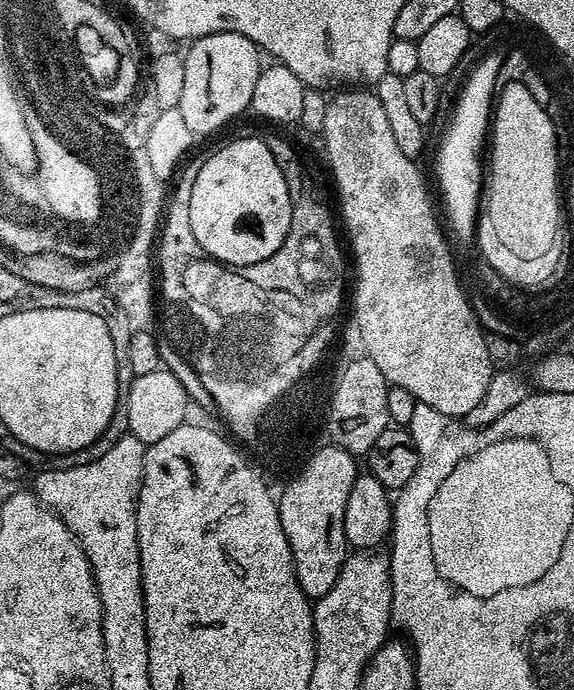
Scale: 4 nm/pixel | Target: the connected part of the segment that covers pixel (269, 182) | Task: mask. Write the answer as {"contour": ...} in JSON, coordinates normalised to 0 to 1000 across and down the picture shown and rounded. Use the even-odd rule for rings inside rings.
{"contour":[[[449,196],[448,199],[425,197],[420,203],[404,203],[392,214],[380,216],[369,228],[364,225],[357,230],[355,239],[345,246],[345,258],[338,264],[334,280],[331,281],[331,333],[334,335],[334,345],[347,351],[355,365],[361,365],[364,371],[373,372],[387,383],[416,386],[422,383],[456,380],[463,374],[470,374],[470,368],[477,368],[477,362],[484,362],[484,357],[491,357],[491,351],[505,333],[510,294],[510,274],[503,272],[498,258],[484,241],[484,235],[477,235],[477,223],[470,223],[470,217],[463,212],[460,201]]]}

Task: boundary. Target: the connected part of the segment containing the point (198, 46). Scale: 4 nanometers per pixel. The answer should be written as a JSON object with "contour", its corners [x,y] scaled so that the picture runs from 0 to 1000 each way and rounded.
{"contour":[[[382,46],[333,59],[319,77],[324,114],[317,125],[312,159],[324,183],[343,199],[376,191],[416,162],[432,162],[443,119],[456,97],[456,77],[436,55],[413,46]]]}

